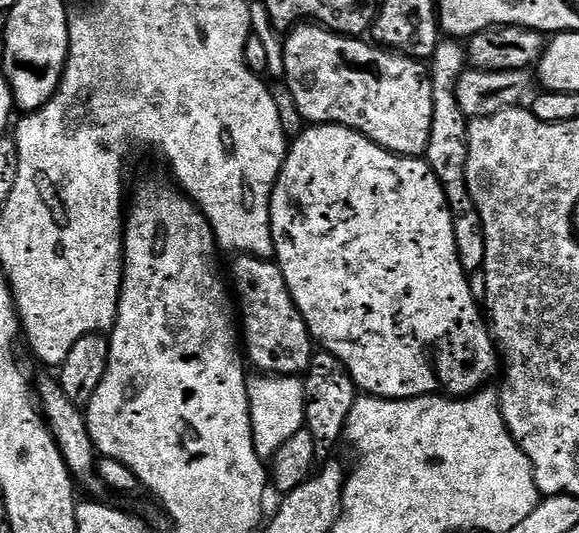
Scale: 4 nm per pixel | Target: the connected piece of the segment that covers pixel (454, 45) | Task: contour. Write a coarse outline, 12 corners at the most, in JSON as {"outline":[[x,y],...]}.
{"outline":[[442,39],[431,61],[425,151],[453,215],[466,274],[484,269],[487,238],[467,190],[469,120],[457,79],[467,48]]}

